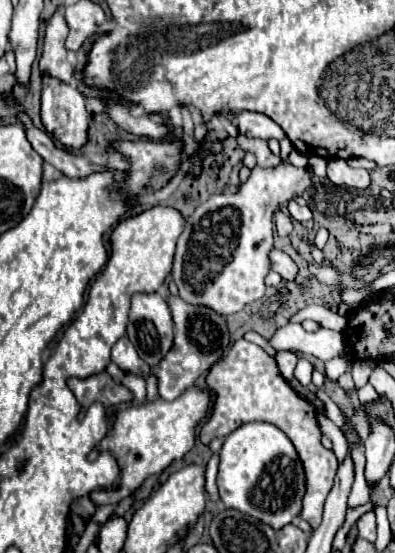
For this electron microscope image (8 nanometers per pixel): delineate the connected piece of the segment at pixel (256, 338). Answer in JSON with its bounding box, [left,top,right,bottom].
[244,331,277,358]

